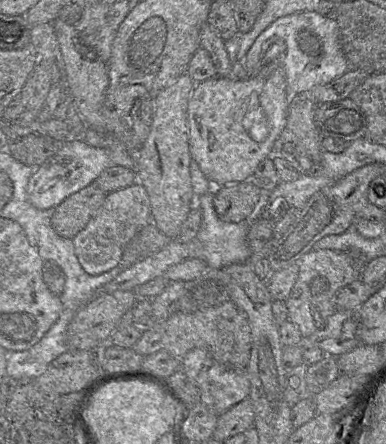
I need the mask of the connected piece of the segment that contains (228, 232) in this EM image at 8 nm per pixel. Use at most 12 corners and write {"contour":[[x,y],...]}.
{"contour":[[213,192],[196,198],[202,225],[195,239],[208,269],[251,257],[246,220],[220,220]]}

